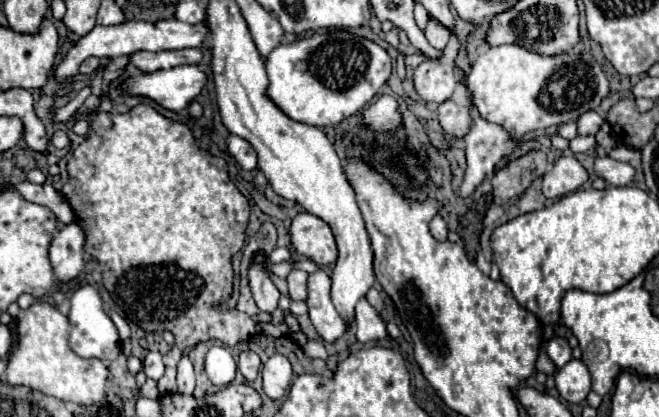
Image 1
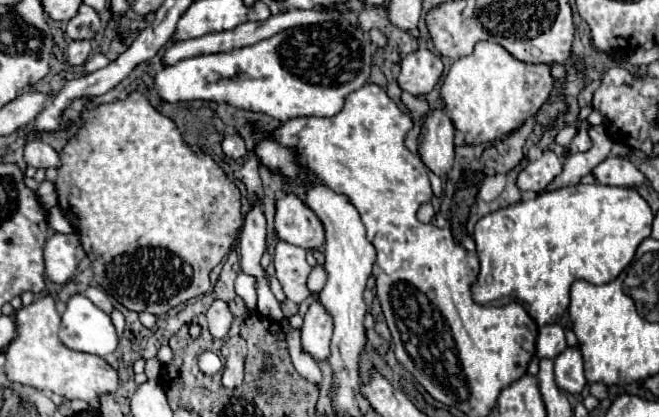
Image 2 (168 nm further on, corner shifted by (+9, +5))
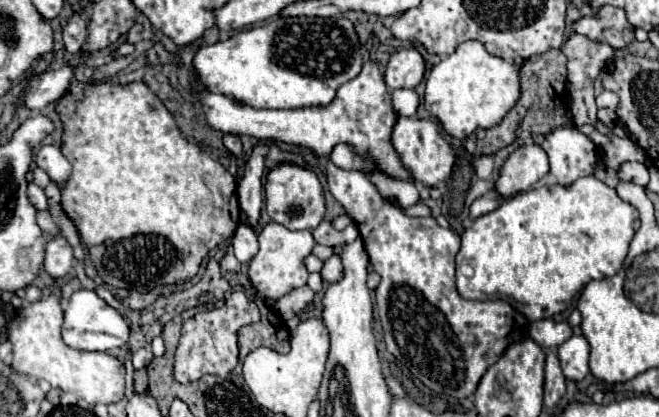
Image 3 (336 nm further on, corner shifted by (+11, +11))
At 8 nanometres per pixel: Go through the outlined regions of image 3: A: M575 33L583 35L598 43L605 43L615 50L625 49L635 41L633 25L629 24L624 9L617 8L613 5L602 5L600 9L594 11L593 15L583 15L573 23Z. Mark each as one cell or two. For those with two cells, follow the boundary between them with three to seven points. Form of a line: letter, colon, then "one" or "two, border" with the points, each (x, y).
A: one

